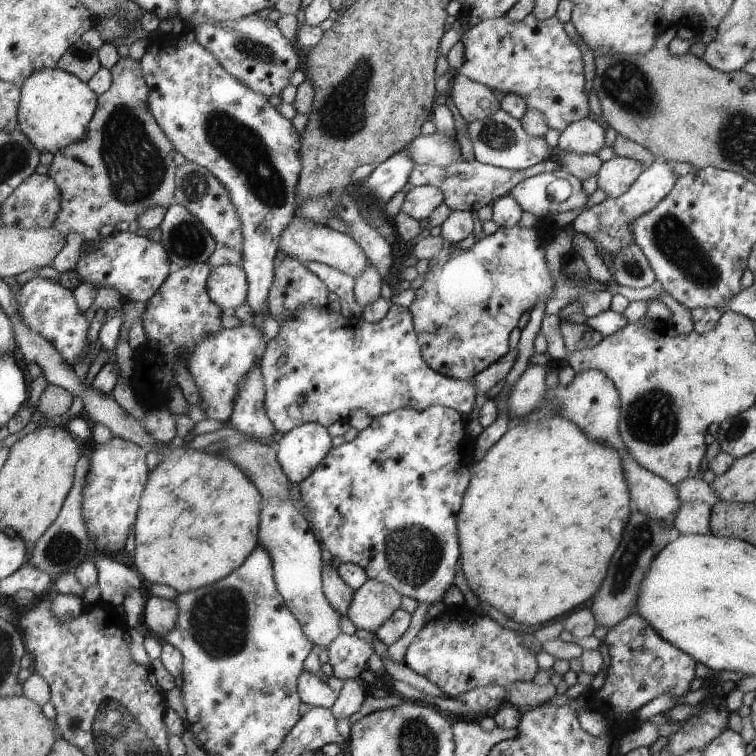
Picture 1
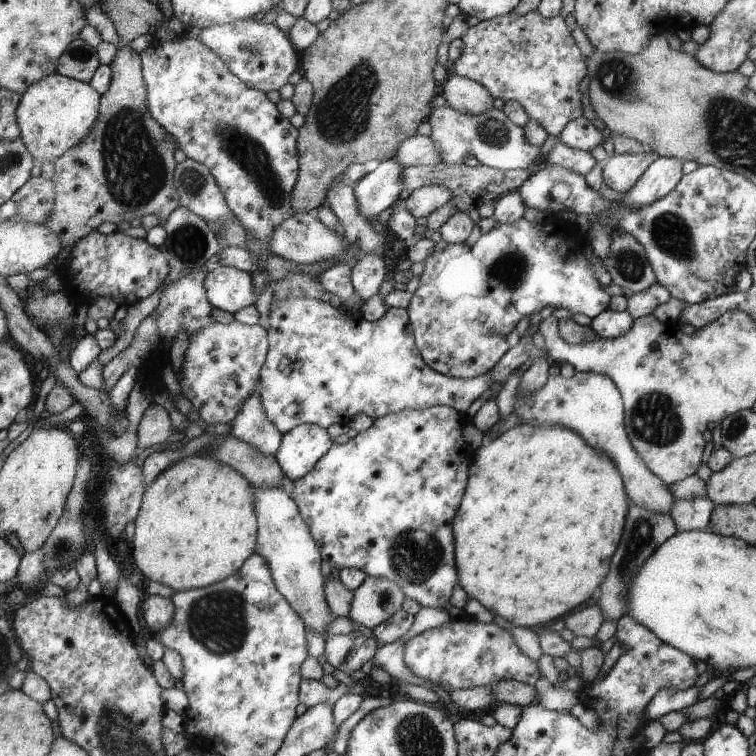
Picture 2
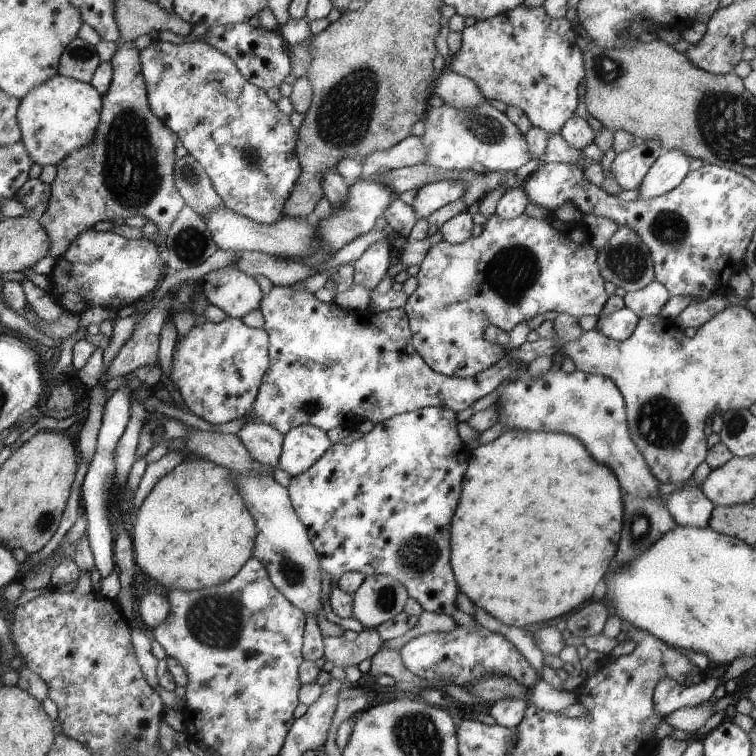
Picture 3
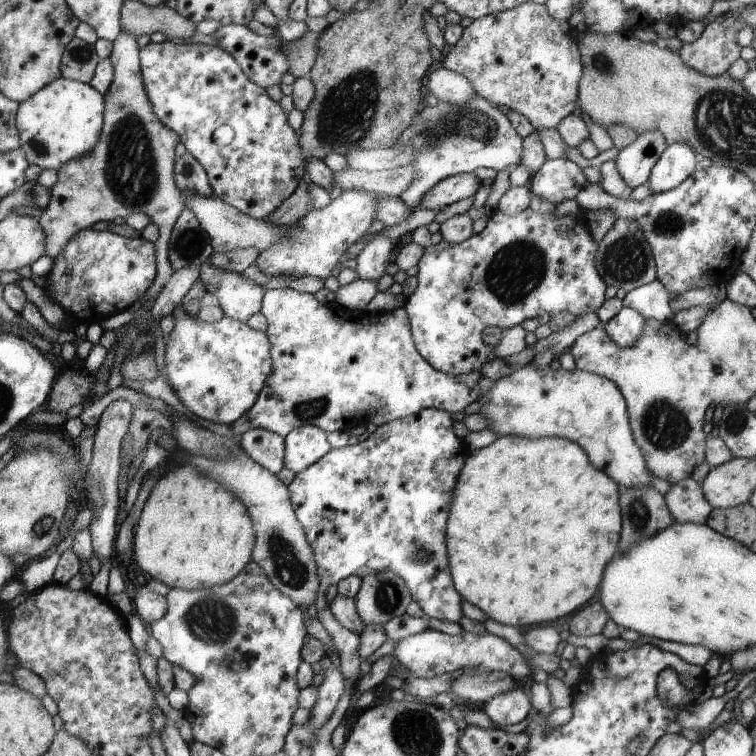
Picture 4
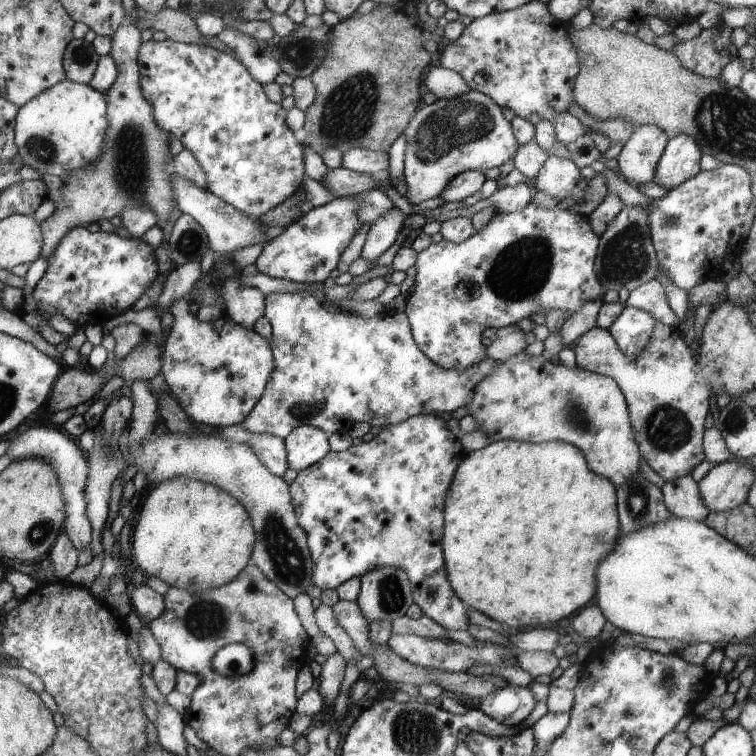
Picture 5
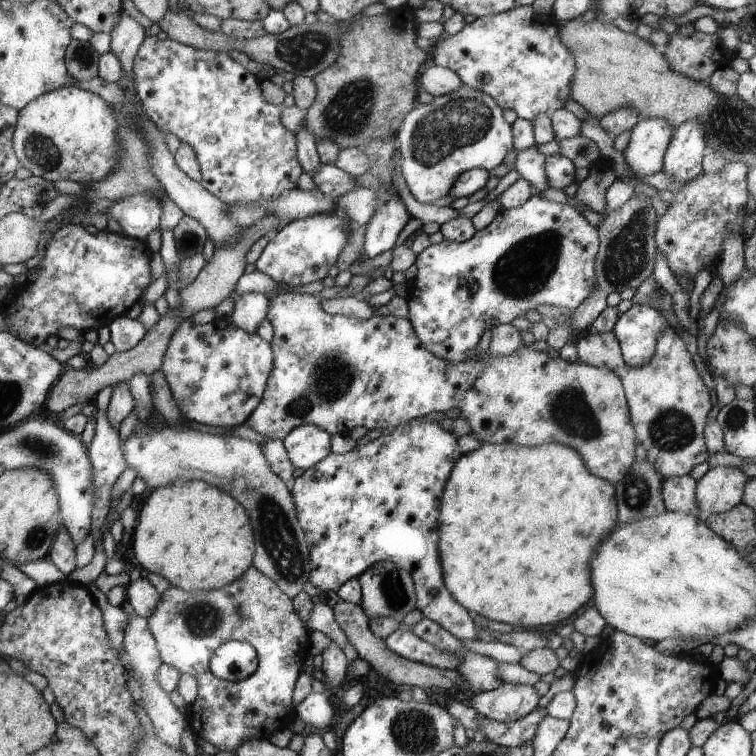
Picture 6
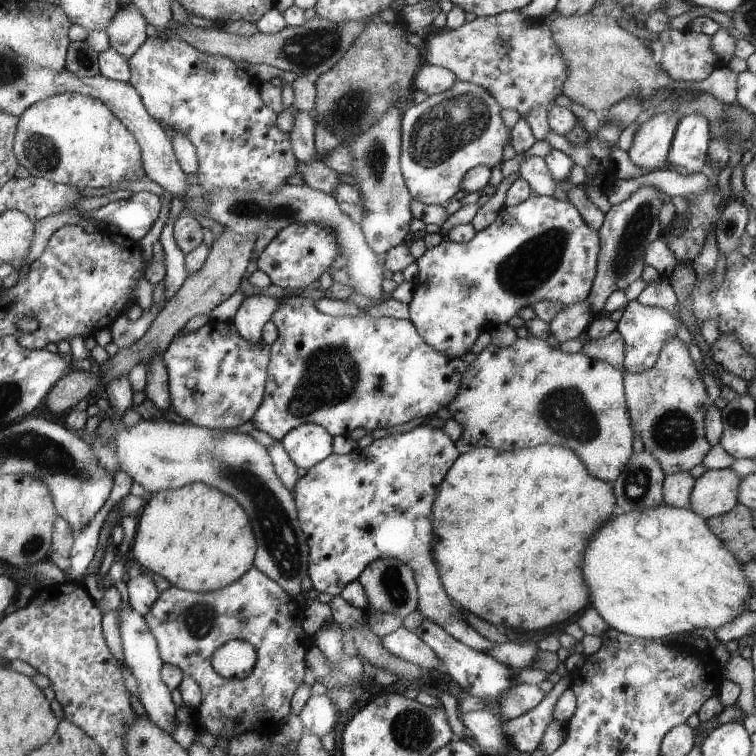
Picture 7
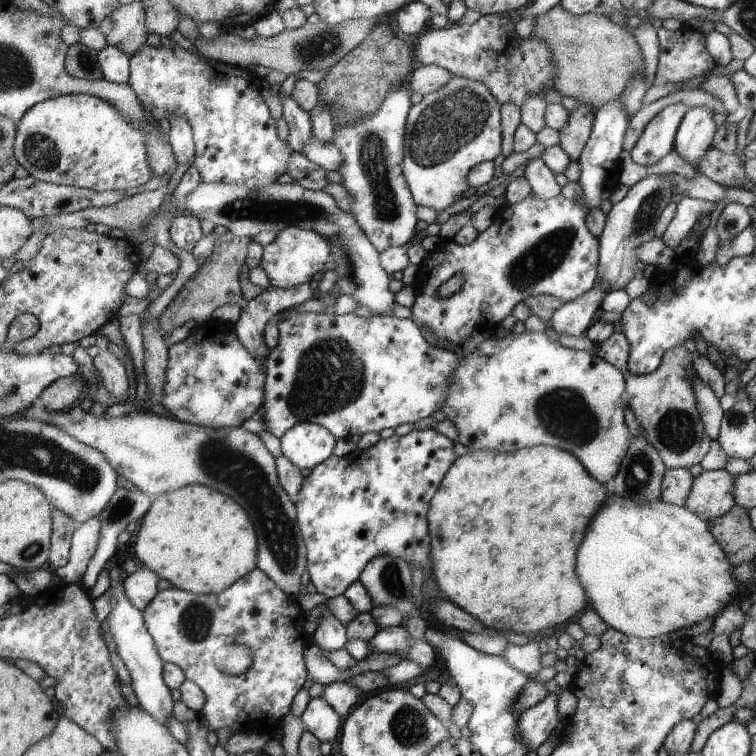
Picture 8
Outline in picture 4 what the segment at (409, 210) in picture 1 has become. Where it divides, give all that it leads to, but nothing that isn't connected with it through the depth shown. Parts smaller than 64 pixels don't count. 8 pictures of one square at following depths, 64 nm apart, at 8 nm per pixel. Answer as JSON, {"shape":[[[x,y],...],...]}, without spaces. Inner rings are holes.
{"shape":[[[472,171],[449,176],[438,182],[425,198],[422,198],[419,208],[440,210],[462,198],[474,196],[481,186],[481,180]]]}

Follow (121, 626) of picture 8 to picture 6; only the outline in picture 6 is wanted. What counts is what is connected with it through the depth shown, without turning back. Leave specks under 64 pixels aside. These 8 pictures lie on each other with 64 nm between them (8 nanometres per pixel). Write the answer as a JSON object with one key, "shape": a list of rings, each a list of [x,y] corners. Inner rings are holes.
{"shape":[[[138,615],[128,619],[123,645],[127,656],[130,657],[130,660],[134,664],[134,670],[144,678],[142,682],[144,682],[143,692],[146,694],[146,698],[144,698],[146,712],[153,722],[155,731],[162,739],[162,742],[166,742],[168,746],[174,746],[174,748],[182,750],[180,734],[186,728],[186,720],[184,720],[182,712],[172,704],[170,694],[166,690],[162,690],[160,684],[156,682],[156,670],[158,670],[158,666],[163,662],[156,639],[149,629],[147,619]]]}

